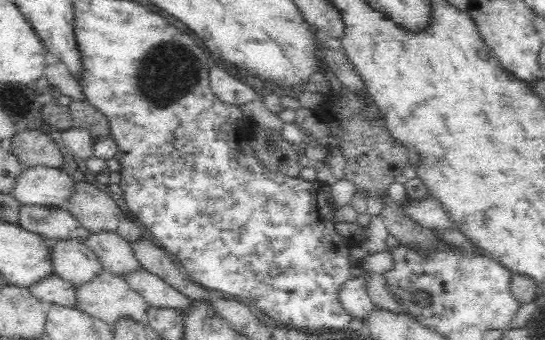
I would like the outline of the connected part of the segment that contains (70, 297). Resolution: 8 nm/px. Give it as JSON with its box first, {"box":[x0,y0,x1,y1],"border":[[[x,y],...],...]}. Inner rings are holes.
{"box":[28,274,76,307],"border":[[[56,274],[42,277],[28,288],[33,296],[46,305],[56,303],[73,307],[76,304],[75,285]]]}

